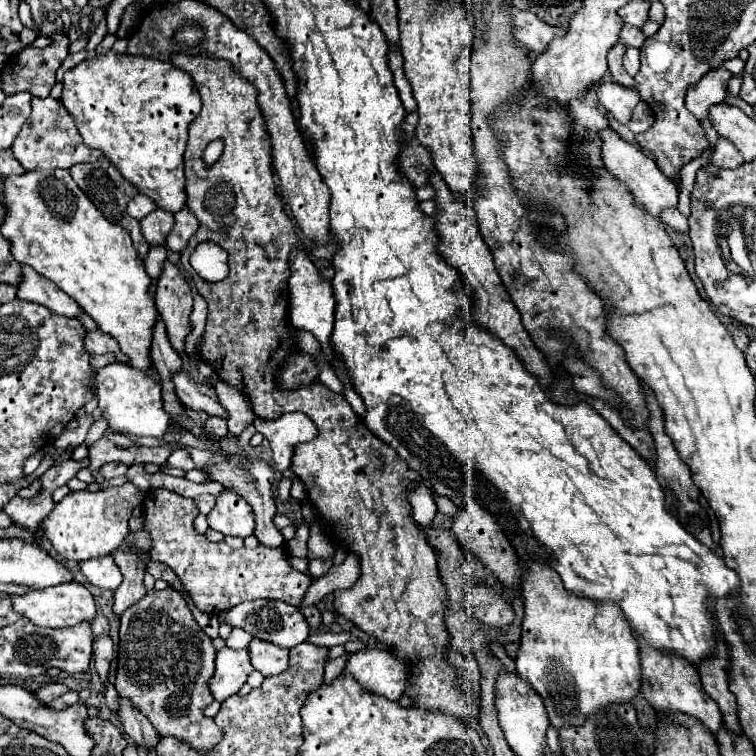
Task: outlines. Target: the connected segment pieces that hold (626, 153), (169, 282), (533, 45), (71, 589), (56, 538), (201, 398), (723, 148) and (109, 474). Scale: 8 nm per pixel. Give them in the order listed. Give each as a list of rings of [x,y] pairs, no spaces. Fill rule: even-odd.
[[[614,130],[606,132],[606,148],[602,150],[602,158],[606,160],[608,172],[618,182],[622,182],[622,184],[628,186],[630,194],[634,196],[634,202],[638,206],[642,206],[650,216],[660,218],[660,214],[666,208],[676,208],[678,206],[678,186],[660,172],[660,168],[656,166],[654,160],[646,158],[636,146],[628,144],[626,140],[622,140]]]
[[[172,262],[164,264],[154,300],[166,324],[172,348],[178,354],[186,352],[186,336],[192,332],[192,290],[184,274]]]
[[[512,8],[514,12],[514,36],[518,42],[522,42],[526,48],[530,48],[534,54],[540,54],[548,48],[548,44],[554,38],[566,36],[564,28],[554,28],[546,22],[542,22],[534,12],[522,12],[518,8]]]
[[[64,582],[56,586],[48,586],[44,590],[30,590],[22,596],[10,596],[12,598],[12,608],[14,612],[26,616],[32,624],[36,626],[46,626],[46,628],[64,628],[64,626],[74,626],[82,620],[92,620],[96,614],[94,606],[94,596],[88,592],[86,586],[78,582]]]
[[[134,484],[112,486],[108,490],[98,492],[70,492],[60,502],[56,502],[54,510],[42,520],[44,534],[52,542],[60,558],[66,560],[80,562],[104,554],[114,554],[114,550],[124,542],[128,534],[128,518],[140,502],[142,492]]]
[[[176,372],[172,376],[172,384],[174,384],[174,390],[176,390],[180,402],[186,408],[204,410],[210,416],[226,416],[226,412],[220,406],[218,396],[216,396],[216,392],[214,392],[212,386],[194,382],[186,372]]]
[[[720,136],[716,140],[716,144],[712,144],[708,148],[708,152],[710,152],[710,164],[714,164],[718,168],[738,168],[744,164],[744,158],[738,152],[738,148],[724,136]]]
[[[110,462],[110,464],[104,464],[104,466],[100,468],[100,474],[104,476],[104,480],[112,480],[112,478],[116,478],[116,476],[124,476],[126,470],[128,470],[128,466]]]

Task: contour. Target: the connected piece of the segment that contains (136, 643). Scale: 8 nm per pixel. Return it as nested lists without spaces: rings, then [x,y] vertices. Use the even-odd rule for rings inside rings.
[[[174,588],[150,590],[144,600],[128,608],[120,616],[120,646],[118,646],[118,668],[116,668],[116,690],[120,698],[128,698],[138,712],[142,712],[160,736],[172,736],[200,754],[210,752],[222,738],[222,728],[216,726],[214,718],[204,716],[204,708],[214,700],[208,688],[208,680],[214,674],[216,650],[212,640],[196,624],[190,608]]]

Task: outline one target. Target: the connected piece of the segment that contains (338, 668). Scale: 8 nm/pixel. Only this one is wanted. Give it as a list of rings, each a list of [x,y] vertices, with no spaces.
[[[348,654],[338,657],[334,660],[330,660],[325,664],[323,681],[326,684],[331,683],[336,677],[338,677],[344,670]]]

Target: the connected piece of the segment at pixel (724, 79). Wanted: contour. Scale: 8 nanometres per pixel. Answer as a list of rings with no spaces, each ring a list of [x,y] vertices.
[[[720,66],[710,70],[698,84],[688,88],[686,94],[686,108],[698,116],[698,120],[706,120],[708,112],[714,104],[724,102],[726,98],[726,90],[728,90],[728,80],[732,78],[732,74]]]

